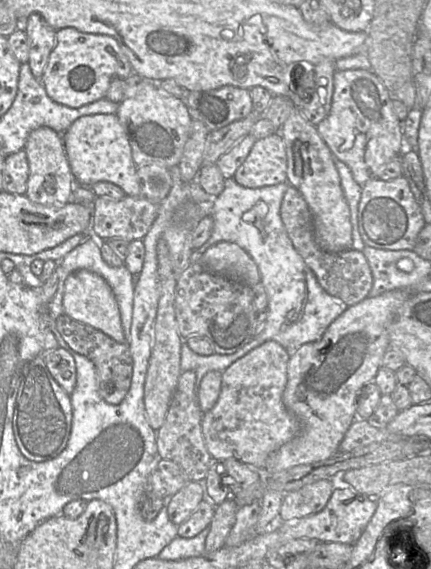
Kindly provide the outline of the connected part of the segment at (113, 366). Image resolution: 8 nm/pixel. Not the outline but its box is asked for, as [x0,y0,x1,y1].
[55,314,132,405]

